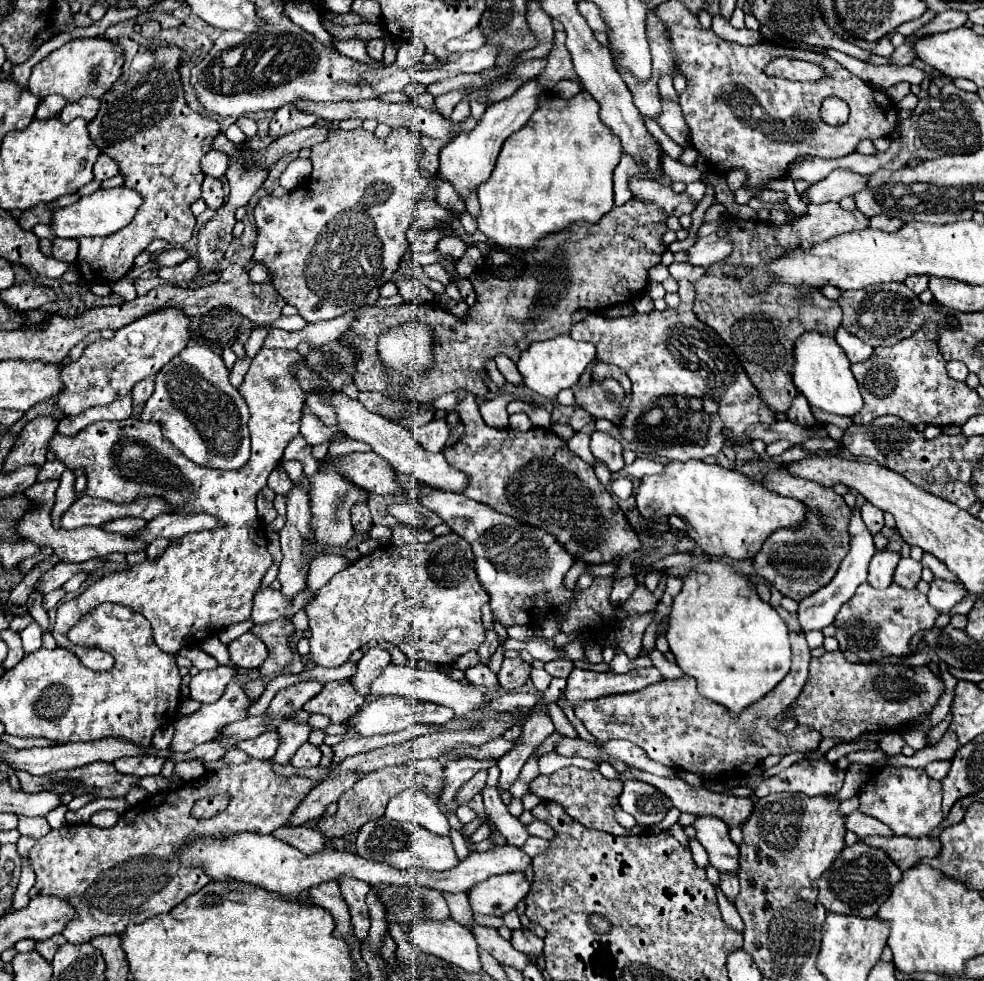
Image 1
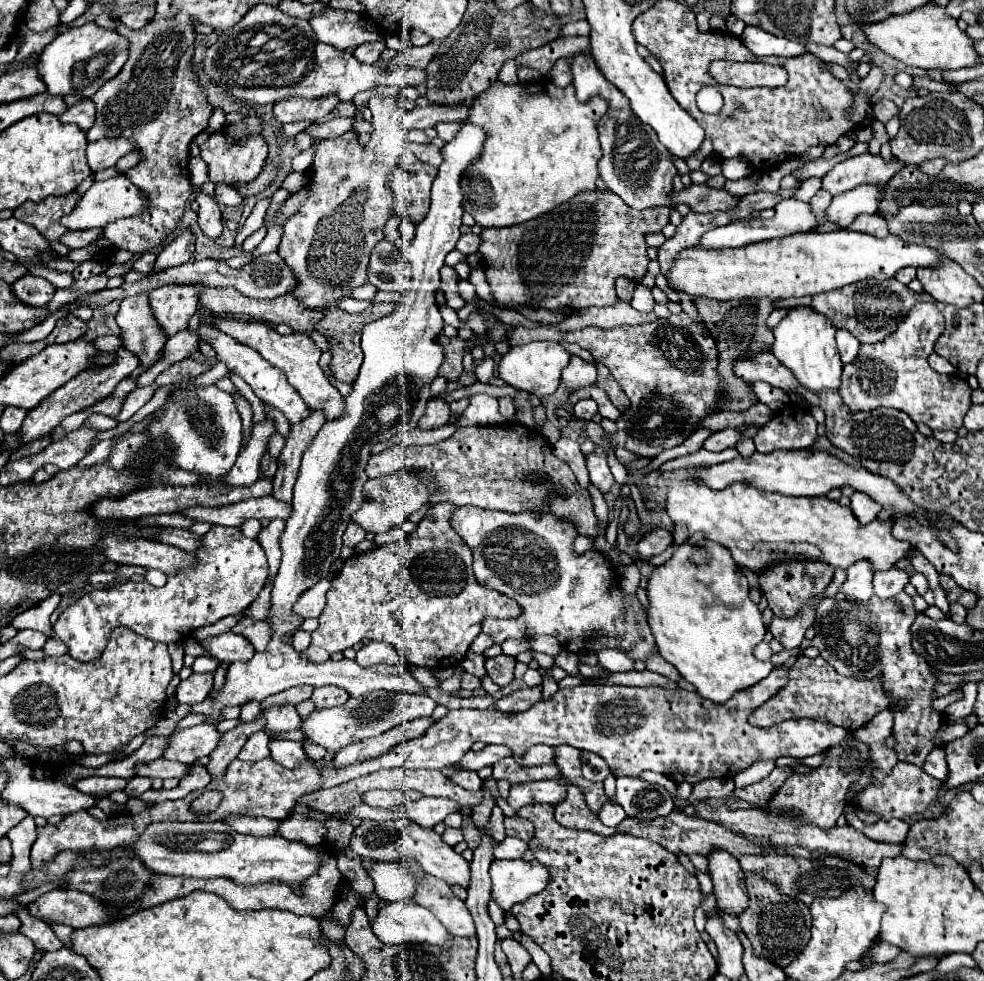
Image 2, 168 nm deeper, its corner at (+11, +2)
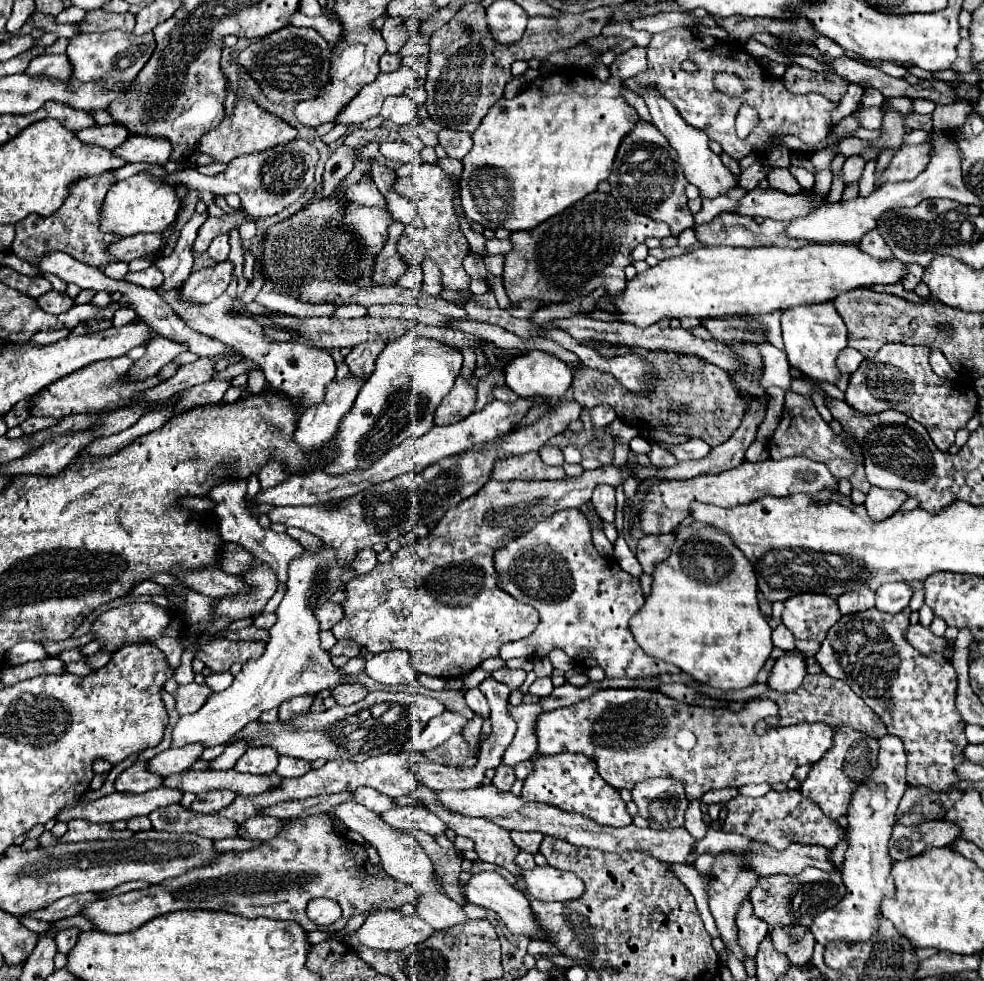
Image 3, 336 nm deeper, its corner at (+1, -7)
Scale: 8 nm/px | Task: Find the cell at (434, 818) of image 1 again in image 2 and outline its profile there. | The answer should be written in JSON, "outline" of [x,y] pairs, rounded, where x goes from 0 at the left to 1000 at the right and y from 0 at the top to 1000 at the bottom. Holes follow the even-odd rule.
{"outline":[[[375,805],[375,807],[371,807],[367,813],[369,813],[369,818],[373,818],[375,822],[399,824],[399,822],[408,820],[410,807],[405,807],[405,805]]]}

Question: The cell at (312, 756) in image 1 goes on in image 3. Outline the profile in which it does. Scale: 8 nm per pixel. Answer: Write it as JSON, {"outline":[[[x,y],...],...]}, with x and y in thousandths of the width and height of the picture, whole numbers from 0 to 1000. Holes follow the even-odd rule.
{"outline":[[[284,770],[284,780],[279,784],[282,790],[286,792],[306,792],[312,786],[316,786],[316,778],[308,776],[308,774],[300,774],[300,772],[292,772],[292,770]]]}

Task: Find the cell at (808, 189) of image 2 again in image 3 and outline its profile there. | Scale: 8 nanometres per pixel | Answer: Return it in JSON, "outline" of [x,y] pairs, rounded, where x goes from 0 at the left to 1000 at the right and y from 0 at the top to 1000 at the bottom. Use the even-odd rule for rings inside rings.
{"outline":[[[873,158],[863,160],[863,162],[859,164],[859,168],[857,168],[857,172],[853,174],[853,176],[855,176],[855,182],[857,182],[859,187],[873,185],[873,180],[875,180],[875,176],[877,176],[877,170],[879,170],[879,162],[877,162],[877,160],[873,160]]]}

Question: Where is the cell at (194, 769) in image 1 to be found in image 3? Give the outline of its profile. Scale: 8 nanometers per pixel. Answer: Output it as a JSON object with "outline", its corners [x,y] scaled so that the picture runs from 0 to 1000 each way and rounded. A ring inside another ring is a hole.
{"outline":[[[194,757],[190,761],[172,761],[164,768],[160,768],[153,776],[151,776],[151,786],[170,792],[176,788],[186,788],[190,784],[194,784],[194,780],[204,772],[204,768],[208,766],[206,759],[202,757]]]}

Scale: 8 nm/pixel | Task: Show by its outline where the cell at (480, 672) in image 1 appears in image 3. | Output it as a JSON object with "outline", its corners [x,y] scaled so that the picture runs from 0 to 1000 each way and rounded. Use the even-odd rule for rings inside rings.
{"outline":[[[479,702],[479,704],[475,704],[475,717],[477,717],[477,721],[483,725],[483,727],[487,727],[487,729],[491,729],[491,733],[497,729],[497,719],[495,719],[495,713],[493,713],[493,708],[487,704],[487,702]]]}

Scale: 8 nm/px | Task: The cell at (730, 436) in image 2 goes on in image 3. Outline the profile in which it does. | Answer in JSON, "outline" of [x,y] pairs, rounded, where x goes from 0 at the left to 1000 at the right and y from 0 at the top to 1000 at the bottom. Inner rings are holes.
{"outline":[[[700,448],[698,452],[692,452],[688,456],[678,456],[680,460],[684,460],[684,464],[690,470],[698,470],[698,468],[714,468],[716,464],[723,462],[723,454],[714,452],[712,448]]]}

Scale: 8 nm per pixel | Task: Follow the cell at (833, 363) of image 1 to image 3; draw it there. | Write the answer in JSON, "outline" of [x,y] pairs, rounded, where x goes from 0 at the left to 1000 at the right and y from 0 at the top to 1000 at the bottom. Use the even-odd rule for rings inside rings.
{"outline":[[[836,309],[798,315],[794,323],[794,335],[802,372],[828,388],[851,392],[851,388],[855,386],[855,378],[851,376],[849,366],[853,358],[861,354],[861,333],[853,323],[853,319],[849,317],[849,313],[845,309]]]}

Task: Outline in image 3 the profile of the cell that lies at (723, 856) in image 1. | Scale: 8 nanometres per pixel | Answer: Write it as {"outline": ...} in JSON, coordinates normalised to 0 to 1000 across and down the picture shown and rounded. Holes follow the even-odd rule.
{"outline":[[[755,916],[749,929],[749,945],[751,945],[751,963],[757,973],[765,976],[769,971],[769,963],[779,955],[782,945],[775,937],[767,937],[763,929],[763,916]]]}

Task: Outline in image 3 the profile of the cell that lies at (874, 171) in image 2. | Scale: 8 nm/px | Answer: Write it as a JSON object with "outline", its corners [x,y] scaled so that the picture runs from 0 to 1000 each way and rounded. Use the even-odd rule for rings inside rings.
{"outline":[[[942,146],[936,148],[918,148],[910,160],[905,162],[903,170],[895,176],[895,189],[912,187],[912,185],[926,185],[930,182],[944,166]]]}

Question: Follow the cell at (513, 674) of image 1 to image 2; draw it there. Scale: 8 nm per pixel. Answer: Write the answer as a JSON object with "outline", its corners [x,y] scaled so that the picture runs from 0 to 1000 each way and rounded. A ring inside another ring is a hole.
{"outline":[[[503,669],[493,673],[495,689],[505,697],[505,699],[515,699],[521,695],[521,681],[523,681],[523,671],[519,669]]]}

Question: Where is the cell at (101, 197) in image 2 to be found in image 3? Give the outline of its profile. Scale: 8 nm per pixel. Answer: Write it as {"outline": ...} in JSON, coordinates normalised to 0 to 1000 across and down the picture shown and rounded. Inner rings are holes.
{"outline":[[[141,176],[127,185],[117,187],[111,197],[107,199],[101,223],[101,233],[105,238],[117,238],[123,242],[139,240],[139,238],[164,238],[170,229],[174,229],[182,215],[182,203],[174,189],[166,189],[155,185],[153,180]]]}

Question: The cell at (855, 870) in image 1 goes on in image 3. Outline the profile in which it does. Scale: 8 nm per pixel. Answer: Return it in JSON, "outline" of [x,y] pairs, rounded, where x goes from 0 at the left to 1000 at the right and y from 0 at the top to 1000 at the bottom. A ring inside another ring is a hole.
{"outline":[[[828,884],[816,886],[812,892],[782,892],[771,894],[769,902],[763,906],[763,920],[769,935],[773,935],[782,947],[788,943],[824,943],[828,933],[840,925],[849,925],[861,910],[859,900],[855,898],[855,888],[832,888]]]}

